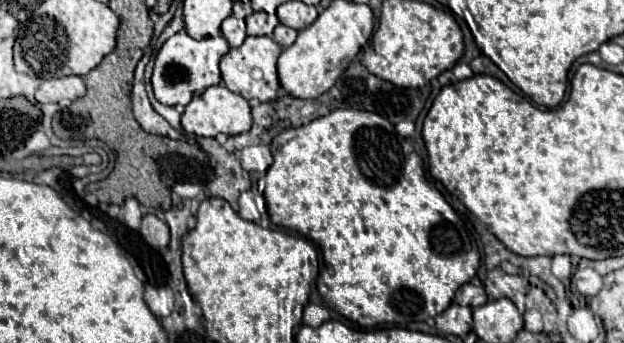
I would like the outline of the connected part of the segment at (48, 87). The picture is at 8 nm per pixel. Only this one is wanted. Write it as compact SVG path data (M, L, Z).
M76 75L62 77L62 79L48 79L42 81L42 85L36 91L36 101L38 103L58 103L60 99L78 99L86 93L84 81Z

